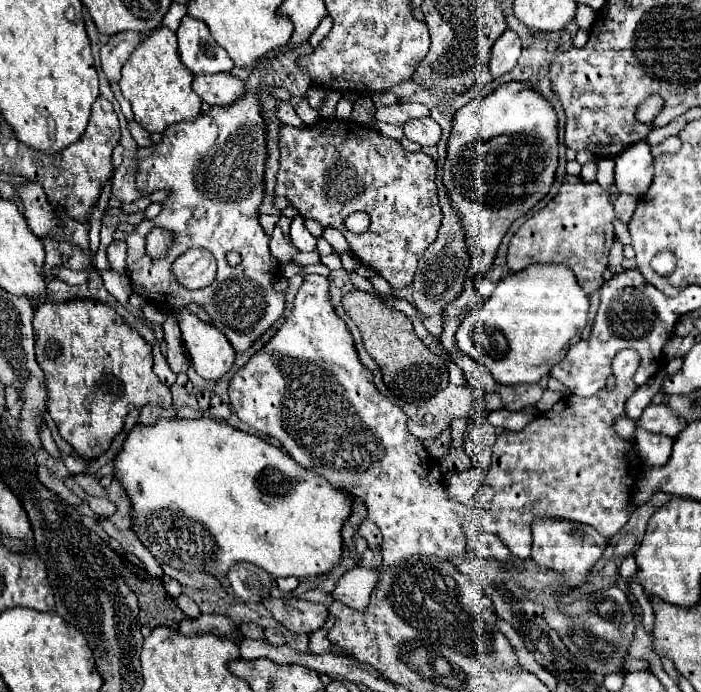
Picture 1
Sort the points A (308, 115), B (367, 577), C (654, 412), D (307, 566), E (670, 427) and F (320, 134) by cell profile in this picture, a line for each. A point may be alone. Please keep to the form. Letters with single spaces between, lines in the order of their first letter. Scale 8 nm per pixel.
A
B
C E
D
F

